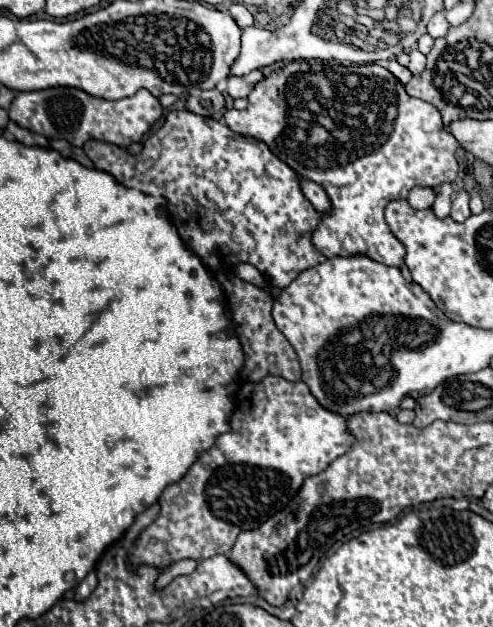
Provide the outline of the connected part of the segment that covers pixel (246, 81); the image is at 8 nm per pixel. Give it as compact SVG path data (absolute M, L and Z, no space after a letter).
M254 69L252 73L248 75L242 75L242 77L228 77L228 93L232 99L236 97L248 97L248 93L252 91L252 87L262 79L262 71L260 69Z

